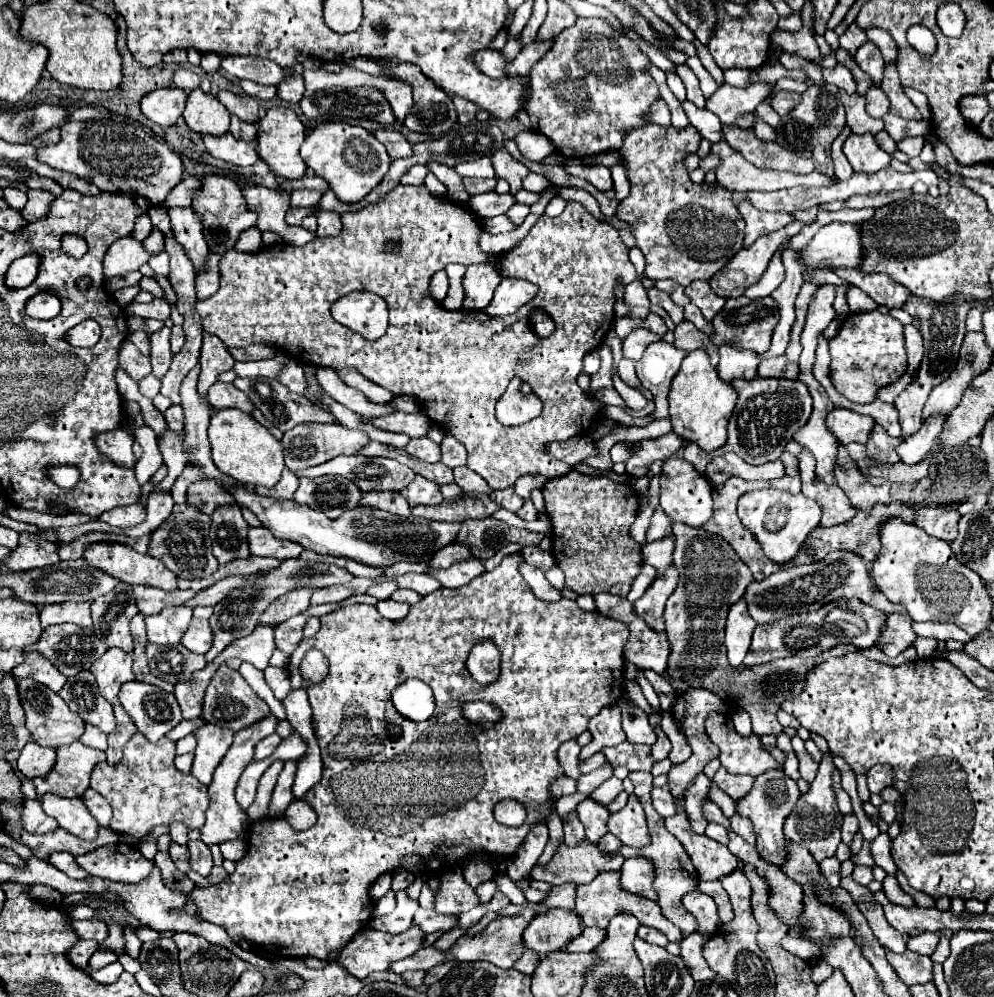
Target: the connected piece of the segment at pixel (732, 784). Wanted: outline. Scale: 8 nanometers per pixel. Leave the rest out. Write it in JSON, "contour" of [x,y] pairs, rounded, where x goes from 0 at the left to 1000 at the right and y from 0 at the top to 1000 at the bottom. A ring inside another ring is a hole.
{"contour":[[[724,770],[720,774],[720,778],[716,780],[716,784],[726,792],[730,794],[734,800],[738,802],[744,802],[748,798],[748,794],[753,794],[759,786],[759,780],[757,778],[736,778],[736,776],[730,776],[728,770]]]}

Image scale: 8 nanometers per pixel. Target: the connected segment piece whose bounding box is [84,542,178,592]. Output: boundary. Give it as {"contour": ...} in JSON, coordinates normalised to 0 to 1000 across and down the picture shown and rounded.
{"contour":[[[99,544],[97,548],[85,554],[85,560],[93,568],[129,586],[157,588],[167,594],[173,594],[179,590],[177,578],[165,568],[165,564],[161,564],[159,560],[153,560],[151,556],[139,556],[137,552],[125,546]]]}

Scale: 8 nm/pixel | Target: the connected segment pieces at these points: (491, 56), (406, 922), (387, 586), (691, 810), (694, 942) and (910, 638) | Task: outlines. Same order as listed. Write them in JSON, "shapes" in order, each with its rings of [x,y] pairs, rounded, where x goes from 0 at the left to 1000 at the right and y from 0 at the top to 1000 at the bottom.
{"shapes":[[[[485,50],[483,54],[479,54],[479,64],[493,78],[507,78],[509,76],[511,60],[501,50]]],[[[408,893],[398,895],[398,913],[390,919],[374,923],[374,931],[390,935],[390,937],[404,937],[414,929],[414,919],[421,913],[421,903],[414,903]]],[[[390,582],[390,584],[384,584],[384,586],[376,586],[374,592],[370,592],[370,596],[376,598],[376,600],[380,600],[380,602],[388,602],[388,600],[392,600],[392,596],[394,596],[398,590],[400,590],[398,584]]],[[[706,776],[704,780],[700,780],[696,788],[692,788],[692,796],[690,796],[690,816],[694,820],[696,830],[702,837],[706,837],[712,826],[712,822],[706,816],[706,806],[708,802],[712,802],[712,794],[714,794],[712,790],[714,790],[714,780]]],[[[698,937],[696,941],[690,941],[684,947],[684,961],[688,963],[688,967],[692,969],[694,977],[698,983],[712,983],[718,979],[718,973],[714,973],[706,961],[706,951],[708,945],[714,939],[706,939],[706,937]]],[[[893,616],[891,632],[889,632],[889,648],[891,658],[903,658],[911,650],[920,648],[922,634],[918,632],[918,622],[913,616]]]]}

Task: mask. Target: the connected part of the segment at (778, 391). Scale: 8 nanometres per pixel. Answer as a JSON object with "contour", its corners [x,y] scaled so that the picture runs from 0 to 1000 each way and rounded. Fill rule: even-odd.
{"contour":[[[761,379],[761,381],[740,381],[736,383],[736,389],[742,393],[742,403],[751,407],[751,415],[742,415],[744,407],[740,409],[740,417],[736,417],[736,437],[732,439],[736,443],[736,453],[740,453],[744,459],[753,461],[755,465],[771,465],[779,463],[787,457],[789,447],[797,441],[799,433],[809,427],[817,415],[817,397],[813,389],[807,383],[797,383],[789,379]]]}

